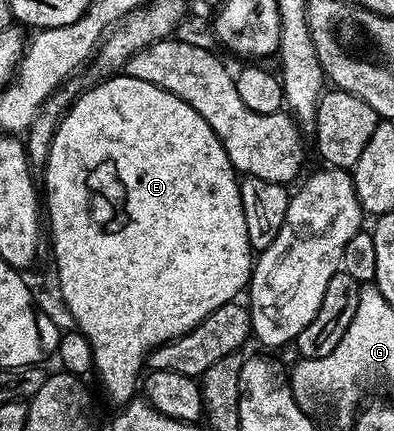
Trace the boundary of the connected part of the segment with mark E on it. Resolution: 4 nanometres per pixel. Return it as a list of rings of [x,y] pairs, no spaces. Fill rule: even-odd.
[[[127,75],[105,76],[97,85],[90,86],[85,93],[83,90],[77,96],[67,113],[61,117],[60,126],[52,136],[50,155],[42,167],[42,173],[46,225],[52,228],[52,257],[56,260],[56,281],[60,284],[60,297],[76,324],[73,326],[79,333],[86,335],[94,351],[94,373],[100,376],[100,385],[105,395],[116,407],[123,407],[137,396],[138,382],[145,372],[147,359],[157,347],[186,335],[198,327],[202,319],[218,311],[218,307],[237,300],[247,290],[248,280],[252,278],[254,250],[250,235],[246,233],[246,215],[242,211],[241,178],[230,163],[218,135],[214,135],[210,123],[206,123],[206,119],[202,119],[202,115],[198,115],[190,103],[178,99],[178,95],[162,87],[154,87],[154,83],[142,83],[142,79]]]

